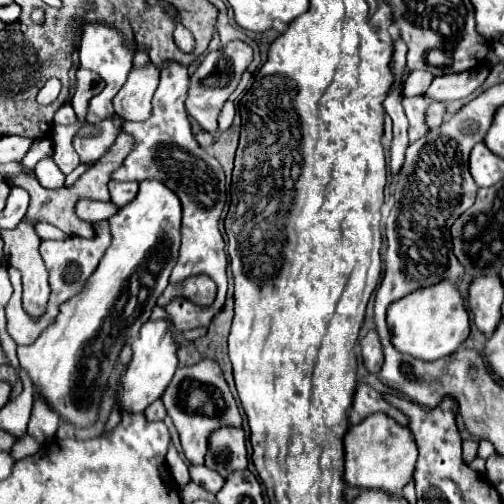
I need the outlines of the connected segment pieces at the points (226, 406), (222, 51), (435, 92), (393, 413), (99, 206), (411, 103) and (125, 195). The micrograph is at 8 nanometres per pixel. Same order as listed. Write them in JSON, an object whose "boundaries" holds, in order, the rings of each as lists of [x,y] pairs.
{"boundaries":[[[[200,360],[194,366],[178,368],[162,400],[180,434],[184,456],[192,464],[204,464],[204,456],[208,452],[208,434],[212,434],[212,430],[222,426],[242,426],[236,400],[222,376],[220,366],[212,360]]],[[[232,40],[226,46],[212,50],[206,54],[206,58],[198,64],[196,72],[190,76],[190,88],[186,96],[186,112],[206,130],[206,132],[216,132],[218,128],[218,114],[224,106],[224,102],[230,98],[230,94],[236,90],[242,74],[248,70],[248,66],[254,60],[254,50],[250,44],[242,40]]],[[[480,66],[476,70],[464,70],[462,74],[436,76],[426,94],[440,102],[452,102],[458,98],[466,98],[484,84],[488,74],[490,74],[490,68]]],[[[358,384],[356,396],[354,396],[354,402],[352,402],[352,408],[350,408],[350,422],[358,424],[358,422],[362,422],[366,416],[370,416],[374,412],[390,414],[390,418],[394,418],[402,426],[408,422],[408,418],[400,416],[400,410],[396,410],[394,406],[390,406],[380,396],[380,392],[370,390],[370,386],[366,386],[366,384]]],[[[80,200],[78,206],[76,206],[76,214],[90,224],[104,220],[104,218],[110,218],[112,214],[116,214],[116,210],[118,208],[110,200],[107,202]]],[[[426,94],[402,98],[402,106],[404,106],[404,112],[406,112],[408,122],[410,122],[410,128],[408,128],[410,142],[416,142],[418,138],[422,138],[430,130],[430,126],[426,124],[426,110],[432,102],[434,100],[426,98]]],[[[110,182],[108,188],[110,188],[110,200],[116,206],[128,204],[138,192],[138,184],[136,182]]]]}

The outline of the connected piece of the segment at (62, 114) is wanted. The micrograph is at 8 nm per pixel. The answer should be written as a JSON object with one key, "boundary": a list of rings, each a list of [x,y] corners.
{"boundary":[[[64,104],[56,114],[54,114],[54,122],[56,124],[72,124],[76,120],[76,114],[72,110],[70,104]]]}

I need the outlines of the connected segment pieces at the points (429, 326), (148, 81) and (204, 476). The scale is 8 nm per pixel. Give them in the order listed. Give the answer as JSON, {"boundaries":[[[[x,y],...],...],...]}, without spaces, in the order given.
{"boundaries":[[[[442,280],[440,284],[414,290],[408,296],[396,300],[388,308],[386,322],[394,348],[402,354],[426,362],[454,354],[470,334],[470,318],[466,306],[462,302],[460,292],[450,280]]],[[[146,64],[144,68],[132,68],[126,84],[114,96],[112,104],[120,118],[124,120],[146,120],[152,112],[152,94],[158,86],[158,68]]],[[[190,466],[190,478],[194,484],[202,486],[204,490],[216,494],[220,486],[224,486],[224,478],[216,474],[216,470],[210,470],[206,466]]]]}

